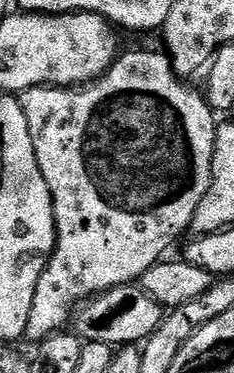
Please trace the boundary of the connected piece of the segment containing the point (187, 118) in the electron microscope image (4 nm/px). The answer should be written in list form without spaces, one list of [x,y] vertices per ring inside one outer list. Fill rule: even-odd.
[[[123,51],[114,61],[114,65],[92,84],[72,88],[53,86],[29,88],[17,97],[18,105],[24,110],[24,118],[28,118],[28,130],[32,134],[36,162],[40,162],[40,174],[44,174],[44,182],[48,182],[48,190],[52,194],[54,221],[58,231],[58,241],[54,243],[54,253],[46,262],[44,274],[40,274],[40,282],[36,282],[36,298],[32,298],[32,310],[28,314],[25,339],[31,340],[31,345],[37,346],[41,340],[46,340],[49,336],[55,336],[57,332],[63,331],[71,323],[75,308],[83,300],[97,296],[100,292],[119,288],[121,284],[134,284],[141,281],[142,275],[169,253],[166,251],[173,246],[174,240],[180,239],[184,234],[187,235],[192,218],[196,214],[196,206],[200,206],[200,202],[204,202],[204,194],[208,194],[208,186],[212,182],[216,116],[210,105],[207,104],[205,95],[201,91],[193,92],[186,84],[189,83],[183,82],[170,65],[170,57],[165,51]]]

